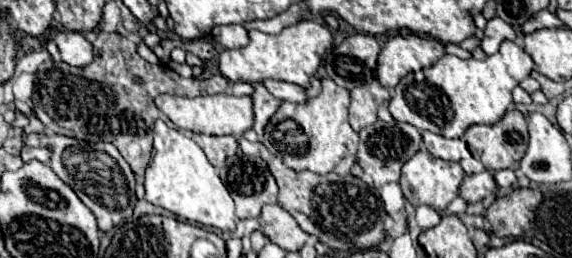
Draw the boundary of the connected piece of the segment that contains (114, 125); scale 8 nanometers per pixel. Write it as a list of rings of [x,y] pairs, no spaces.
[[[97,33],[97,53],[91,65],[71,67],[55,63],[49,71],[37,75],[35,85],[35,113],[53,133],[69,135],[87,143],[113,143],[123,159],[131,165],[135,175],[143,175],[151,157],[153,123],[163,119],[169,127],[173,123],[153,105],[153,97],[161,93],[199,97],[227,93],[229,81],[217,73],[207,81],[183,79],[165,65],[151,65],[139,57],[135,43],[119,33]]]

